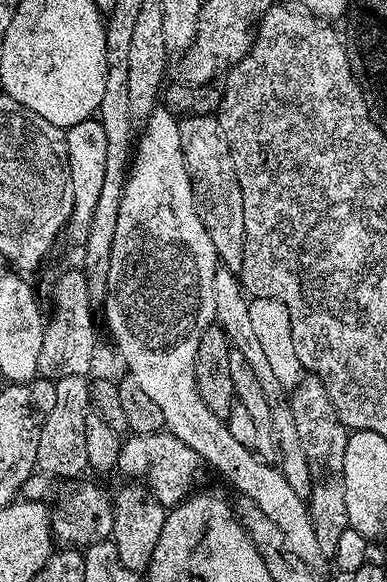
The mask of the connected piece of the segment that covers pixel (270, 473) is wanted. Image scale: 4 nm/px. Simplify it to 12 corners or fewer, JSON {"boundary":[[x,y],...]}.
{"boundary":[[178,117],[140,128],[105,320],[165,428],[283,531],[306,499],[199,398],[219,267]]}

